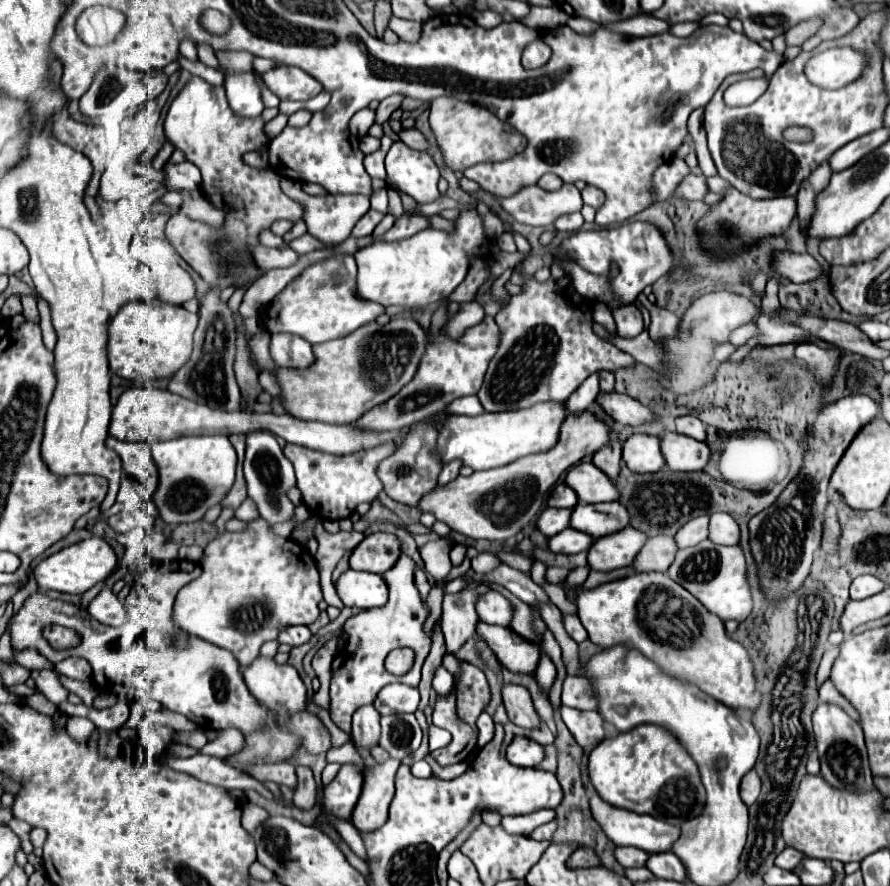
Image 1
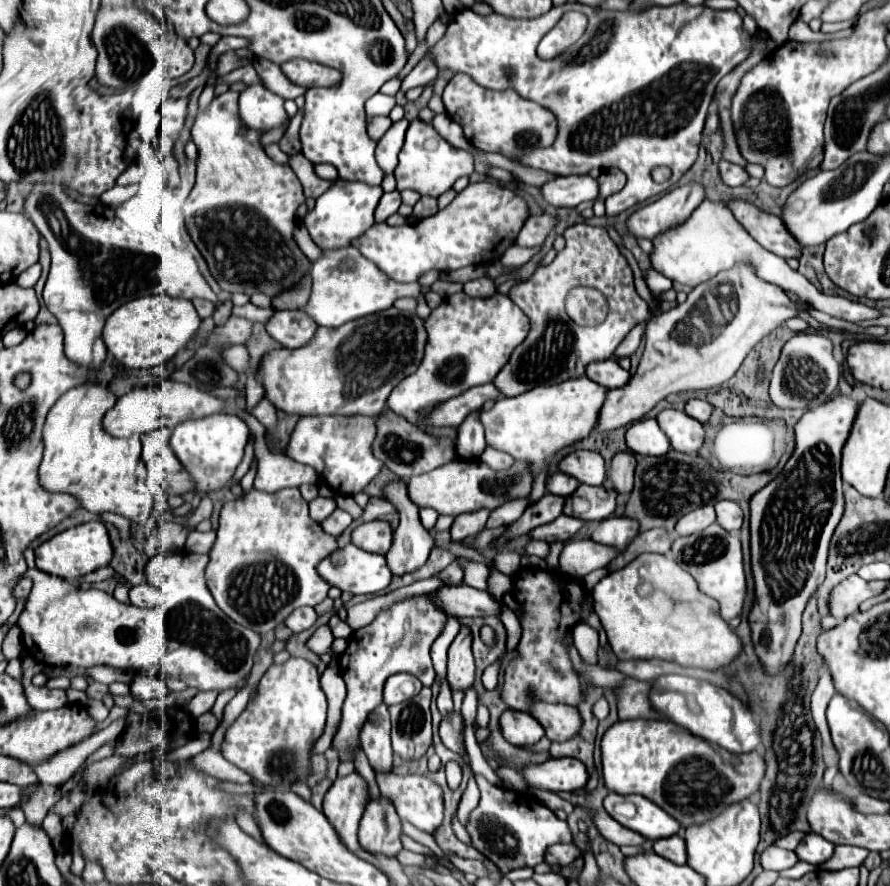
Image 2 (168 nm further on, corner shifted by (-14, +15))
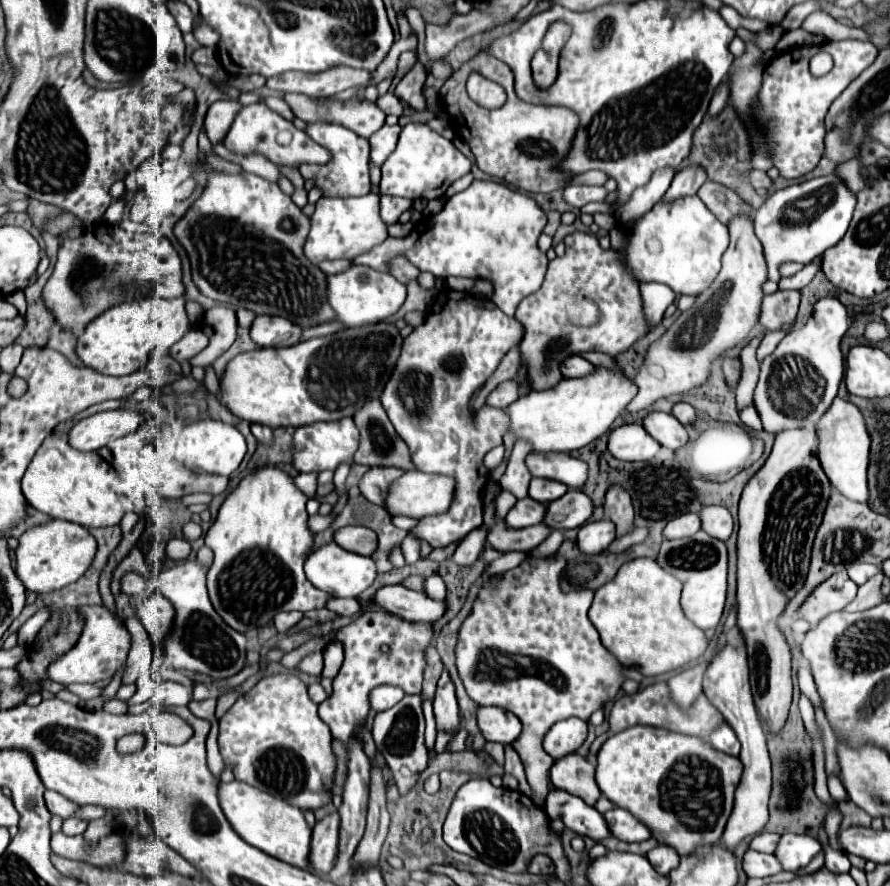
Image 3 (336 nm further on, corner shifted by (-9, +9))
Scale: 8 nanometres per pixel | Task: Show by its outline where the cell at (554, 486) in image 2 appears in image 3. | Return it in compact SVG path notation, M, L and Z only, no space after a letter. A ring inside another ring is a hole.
M532 477L530 485L528 485L528 497L540 501L540 503L550 503L558 497L562 497L568 491L568 487L564 483L552 481L552 479L540 479L540 477Z

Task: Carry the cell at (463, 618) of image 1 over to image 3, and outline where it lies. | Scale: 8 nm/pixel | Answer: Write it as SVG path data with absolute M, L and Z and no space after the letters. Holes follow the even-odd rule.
M442 671L442 677L438 681L436 697L434 697L434 717L436 717L436 729L454 735L458 727L458 701L454 693L454 685L446 671Z

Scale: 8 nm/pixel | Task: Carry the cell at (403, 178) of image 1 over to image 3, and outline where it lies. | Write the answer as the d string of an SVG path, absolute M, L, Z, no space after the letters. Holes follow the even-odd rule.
M408 123L402 127L396 149L382 163L380 193L406 199L436 199L442 197L456 179L470 173L470 159L464 157L452 141L438 135L424 123Z

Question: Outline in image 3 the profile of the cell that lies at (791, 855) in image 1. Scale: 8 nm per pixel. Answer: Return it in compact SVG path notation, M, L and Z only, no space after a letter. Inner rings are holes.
M762 831L762 833L758 833L758 835L750 841L750 849L754 849L754 851L762 851L762 853L774 853L778 837L780 837L780 835L776 835L776 833Z

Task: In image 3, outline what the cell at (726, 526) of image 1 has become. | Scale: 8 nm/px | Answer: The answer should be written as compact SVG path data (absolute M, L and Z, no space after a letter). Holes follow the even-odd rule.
M704 507L700 511L700 521L702 521L702 531L706 531L710 537L714 539L722 539L726 541L732 533L734 521L732 515L728 513L726 507Z

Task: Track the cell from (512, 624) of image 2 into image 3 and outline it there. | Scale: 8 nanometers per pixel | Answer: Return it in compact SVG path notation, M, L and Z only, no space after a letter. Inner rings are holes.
M524 497L524 499L518 499L518 503L508 511L506 523L514 529L538 525L544 519L544 511L546 511L546 505L530 499L530 497Z

